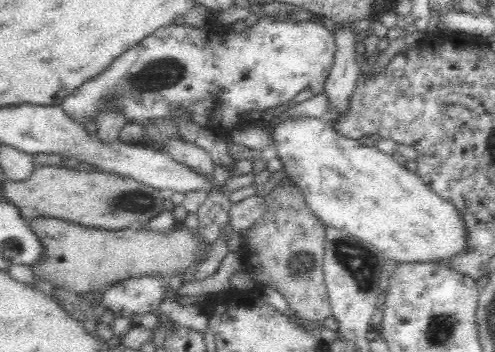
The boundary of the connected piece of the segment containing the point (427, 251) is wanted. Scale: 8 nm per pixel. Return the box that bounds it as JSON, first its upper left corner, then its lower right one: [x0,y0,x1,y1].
[270,118,467,265]

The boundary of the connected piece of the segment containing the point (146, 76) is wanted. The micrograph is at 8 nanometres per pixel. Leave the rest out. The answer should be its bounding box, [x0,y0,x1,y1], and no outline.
[60,15,335,135]

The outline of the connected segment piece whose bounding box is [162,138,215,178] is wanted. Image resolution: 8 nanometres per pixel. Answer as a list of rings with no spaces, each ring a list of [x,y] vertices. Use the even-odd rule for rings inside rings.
[[[172,138],[172,140],[166,142],[166,146],[162,150],[168,153],[179,164],[188,166],[195,172],[212,178],[215,164],[211,156],[200,146],[186,142],[181,138]]]

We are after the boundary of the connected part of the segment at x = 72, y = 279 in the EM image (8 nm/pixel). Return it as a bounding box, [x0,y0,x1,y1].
[29,216,211,297]

